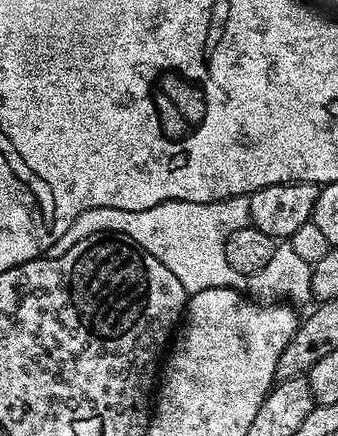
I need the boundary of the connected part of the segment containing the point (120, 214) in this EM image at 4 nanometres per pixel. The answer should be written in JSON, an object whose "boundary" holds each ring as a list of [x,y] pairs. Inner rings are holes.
{"boundary":[[[229,196],[226,200],[217,200],[211,204],[169,200],[148,210],[97,208],[84,210],[84,214],[80,214],[76,222],[72,222],[72,226],[68,226],[68,230],[64,230],[64,234],[60,234],[56,242],[52,242],[49,255],[64,254],[72,250],[72,246],[76,246],[80,238],[88,238],[97,232],[117,232],[120,236],[136,241],[141,248],[148,250],[148,254],[152,254],[152,258],[164,262],[164,266],[168,266],[168,270],[176,274],[180,286],[184,286],[188,294],[213,288],[236,288],[243,294],[258,294],[254,292],[262,288],[263,294],[270,296],[266,298],[291,296],[294,300],[309,301],[310,281],[305,275],[294,276],[291,280],[273,280],[270,274],[266,274],[259,279],[257,275],[245,276],[228,266],[228,258],[224,258],[224,242],[228,242],[228,234],[249,227],[249,196]]]}

